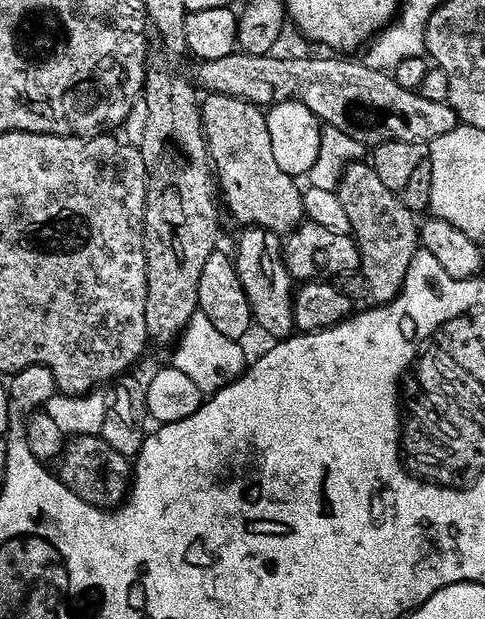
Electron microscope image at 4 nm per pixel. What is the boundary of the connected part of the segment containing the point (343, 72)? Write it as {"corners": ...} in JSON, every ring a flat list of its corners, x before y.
{"corners":[[236,50,224,58,207,60,199,63,197,83,209,92,220,92,229,96,239,96,259,106,281,104,283,100,300,100,312,110,323,125,330,125,342,130,346,140,355,140,358,144,383,144,384,142,420,142,434,140,440,134,448,134,448,130,457,128,460,121,456,110,449,102,432,102,432,98,424,98,421,91,400,86,389,71,381,72,381,67,370,62,345,60,342,54,326,54,309,60,306,56,290,56,285,60,279,54,257,56]]}

